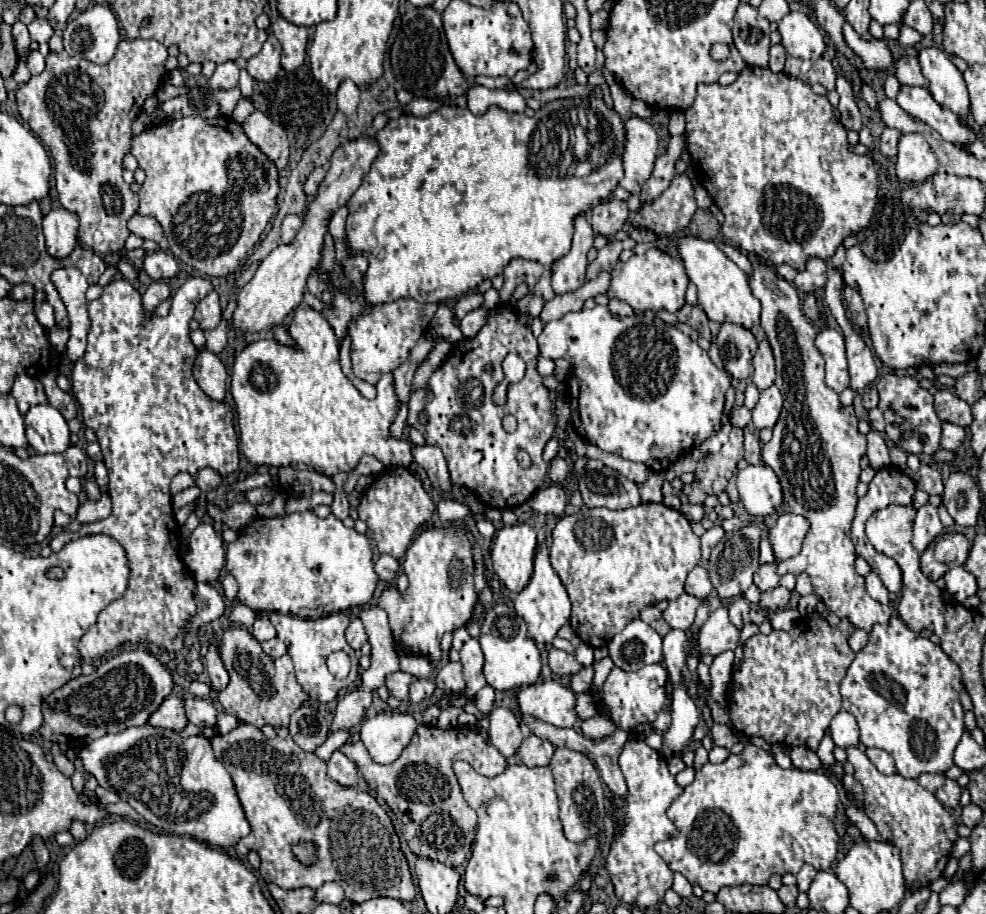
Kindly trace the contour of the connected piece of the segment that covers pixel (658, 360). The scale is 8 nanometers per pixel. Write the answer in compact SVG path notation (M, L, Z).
M595 306L591 310L569 312L549 322L537 340L543 358L565 358L573 364L573 376L567 382L571 422L581 438L597 444L603 452L613 452L621 458L643 462L653 472L663 472L681 452L707 440L715 432L715 426L721 424L731 376L717 368L695 340L659 318L619 318L611 314L607 306Z

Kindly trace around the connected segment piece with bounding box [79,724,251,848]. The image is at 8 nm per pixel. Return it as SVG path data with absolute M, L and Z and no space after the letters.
M145 724L141 728L127 728L119 734L105 734L103 738L93 740L79 752L79 760L83 770L95 776L99 786L107 790L115 788L121 800L129 802L149 824L161 828L167 834L171 830L171 834L183 834L219 848L231 848L251 832L235 784L225 766L213 756L211 740L205 736L183 738L181 732Z

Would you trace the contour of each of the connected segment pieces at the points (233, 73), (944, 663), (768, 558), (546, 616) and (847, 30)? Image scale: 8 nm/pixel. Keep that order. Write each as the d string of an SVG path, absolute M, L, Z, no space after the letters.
M221 62L217 64L213 76L209 78L209 88L211 90L229 90L239 86L239 66L235 62Z
M893 614L887 624L875 624L869 632L867 646L857 652L841 682L841 696L843 708L857 718L861 742L889 752L895 758L895 768L901 776L917 778L925 772L943 774L953 766L953 750L965 732L963 706L959 702L961 688L963 682L957 664L937 644L913 632L897 614Z
M765 536L761 538L761 546L759 546L759 562L761 564L773 564L775 562L775 552L771 550L771 544Z
M541 542L537 546L533 576L531 576L529 584L515 596L513 606L515 606L515 612L525 620L527 630L529 630L529 634L531 634L531 638L535 642L551 644L551 640L557 636L559 628L569 622L569 618L571 618L571 602L569 602L565 586L561 584L559 576L555 574L555 570L549 564L549 546L547 546L547 542Z
M849 22L843 24L843 38L849 44L849 48L863 60L865 68L869 70L885 70L893 64L891 52L887 50L887 44L883 40L871 40L865 42L859 38L859 34L851 28Z

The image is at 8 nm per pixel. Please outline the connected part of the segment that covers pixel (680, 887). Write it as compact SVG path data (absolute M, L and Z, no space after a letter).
M677 872L675 874L675 880L673 880L673 890L681 896L681 898L689 898L693 892L691 892L691 884Z

